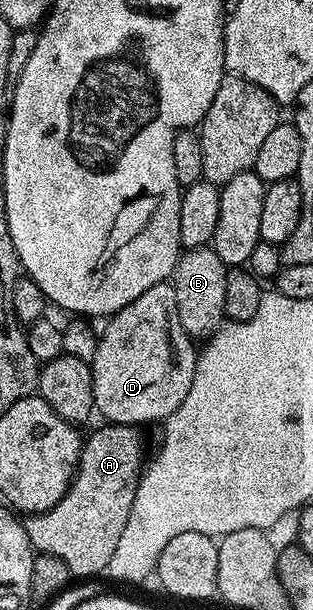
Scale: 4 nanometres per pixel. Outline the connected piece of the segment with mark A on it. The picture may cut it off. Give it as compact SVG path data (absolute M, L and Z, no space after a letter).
M105 423L104 428L96 428L89 436L83 441L80 450L80 462L76 465L76 475L72 478L72 484L68 487L68 492L62 497L58 503L48 512L37 512L29 515L26 520L26 527L28 529L28 537L32 543L33 549L37 553L45 556L57 556L62 558L62 562L66 562L69 573L73 577L76 576L96 576L105 571L110 562L110 558L114 555L114 550L118 547L118 538L122 538L122 530L126 527L126 518L130 518L130 506L134 506L134 494L136 493L136 485L138 477L142 472L142 465L144 460L144 440L140 437L141 429L130 424L110 424Z

